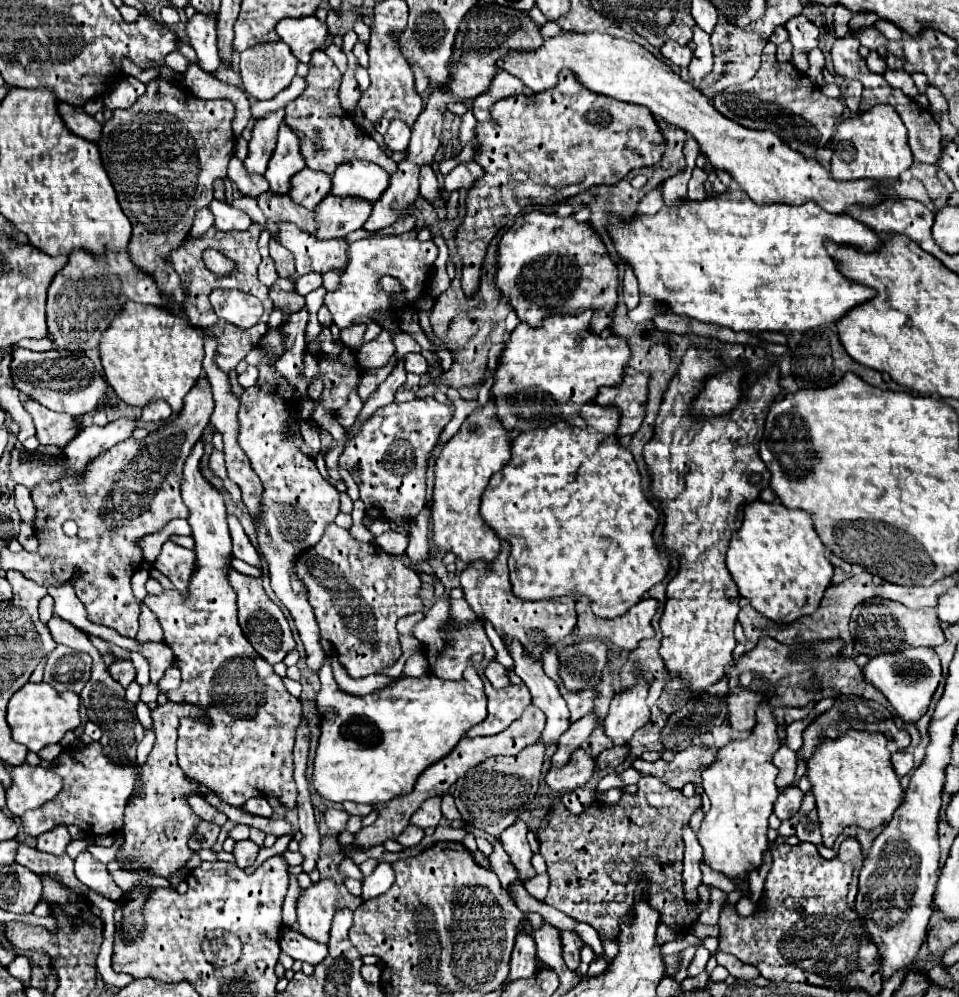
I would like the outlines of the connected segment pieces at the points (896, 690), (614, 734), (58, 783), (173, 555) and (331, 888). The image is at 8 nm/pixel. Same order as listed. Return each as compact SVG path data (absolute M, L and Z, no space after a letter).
M910 648L898 654L880 654L872 658L864 666L864 678L890 700L902 720L918 722L926 714L930 700L940 684L942 666L938 654L932 648Z
M640 680L638 686L624 690L610 702L608 716L604 718L606 736L614 744L626 744L650 720L650 710L646 706L648 684Z
M22 764L10 768L12 788L6 790L8 810L14 816L22 816L26 810L34 810L56 798L62 790L62 778L44 766Z
M164 544L160 556L154 562L156 570L160 570L174 586L176 590L186 598L190 576L196 570L196 558L192 550L186 550L176 544Z
M330 878L310 884L298 898L298 932L326 944L334 912L340 907L353 907L353 901L354 908L362 904L362 898L352 896L344 884Z

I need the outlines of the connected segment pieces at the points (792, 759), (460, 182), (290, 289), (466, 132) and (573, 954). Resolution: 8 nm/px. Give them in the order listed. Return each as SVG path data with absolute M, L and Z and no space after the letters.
M780 746L772 758L772 764L780 770L776 776L776 786L778 788L788 786L796 774L796 754L788 746Z
M474 160L458 164L452 172L446 174L446 190L454 192L464 186L472 186L482 176L482 166Z
M278 278L274 286L270 288L270 298L274 300L274 306L280 308L284 314L294 314L304 308L304 296L300 296L294 288L294 280L290 278Z
M468 108L468 112L462 116L462 124L460 124L460 130L458 130L460 148L472 140L474 128L476 128L476 118L474 118L474 114L472 114L472 108Z
M560 930L562 940L562 958L570 970L576 970L580 964L580 948L584 946L582 938L572 930Z

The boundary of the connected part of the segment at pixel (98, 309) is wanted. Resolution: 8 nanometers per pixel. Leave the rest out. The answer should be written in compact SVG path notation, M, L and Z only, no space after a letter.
M76 250L70 254L68 264L58 272L48 290L46 318L48 332L54 336L54 344L70 352L88 352L98 346L102 332L118 314L124 302L136 296L140 304L152 304L166 308L168 302L162 300L156 282L150 274L132 264L128 252L106 252L104 258L90 254L86 250Z

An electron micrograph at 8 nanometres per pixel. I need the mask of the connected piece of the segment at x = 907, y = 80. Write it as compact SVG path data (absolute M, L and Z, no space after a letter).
M886 68L884 78L886 78L886 82L892 88L900 88L910 98L916 98L920 94L918 88L916 88L916 84L914 84L914 80L912 80L912 76L908 72L904 72L904 70L890 70L890 68Z

